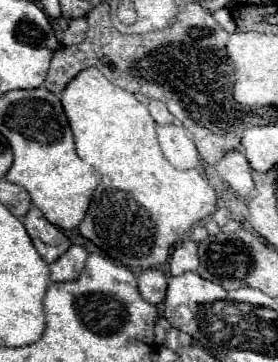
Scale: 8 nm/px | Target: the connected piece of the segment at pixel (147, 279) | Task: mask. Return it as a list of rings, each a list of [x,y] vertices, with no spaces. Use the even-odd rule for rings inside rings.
[[[150,268],[150,270],[144,270],[144,272],[140,274],[138,286],[140,286],[140,292],[142,292],[144,300],[148,300],[150,304],[158,306],[158,304],[162,304],[164,298],[166,298],[168,276],[166,276],[162,270]]]

